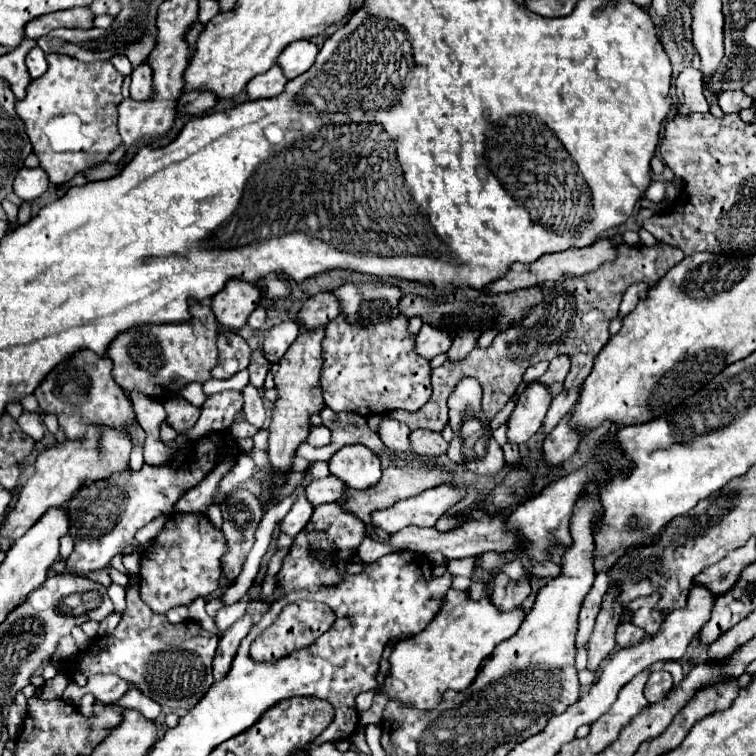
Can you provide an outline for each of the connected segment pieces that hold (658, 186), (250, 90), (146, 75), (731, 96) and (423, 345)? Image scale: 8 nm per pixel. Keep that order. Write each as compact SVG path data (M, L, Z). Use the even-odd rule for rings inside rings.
M655 180L655 182L647 188L645 198L651 200L651 202L659 202L659 200L663 198L663 188L667 188L667 182L663 182L663 180Z
M275 64L273 68L269 68L265 74L259 74L255 78L249 80L247 84L247 94L251 100L259 100L259 98L275 98L277 94L283 92L285 84L289 80L285 78L285 74L281 72L281 68Z
M147 62L137 66L131 74L131 98L133 100L149 100L153 96L153 70Z
M729 90L729 92L721 92L717 96L719 100L719 106L725 114L731 114L731 112L739 112L743 108L749 108L753 104L753 98L749 98L743 90Z
M423 324L421 332L417 334L417 352L427 360L433 360L437 354L447 352L451 342L453 336L449 336L449 332L441 332L431 324Z

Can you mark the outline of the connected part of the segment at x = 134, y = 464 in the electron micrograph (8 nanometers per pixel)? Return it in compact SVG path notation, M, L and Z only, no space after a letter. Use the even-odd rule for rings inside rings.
M135 444L131 454L129 454L129 466L133 470L139 470L143 466L143 446L141 444Z

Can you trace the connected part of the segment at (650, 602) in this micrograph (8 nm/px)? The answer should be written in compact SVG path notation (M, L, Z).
M651 594L649 598L643 598L643 600L637 598L629 604L631 606L631 616L633 616L629 622L645 628L645 632L649 636L657 634L659 632L657 628L661 628L661 622L663 622L661 614L657 610L657 600L659 600L659 594Z

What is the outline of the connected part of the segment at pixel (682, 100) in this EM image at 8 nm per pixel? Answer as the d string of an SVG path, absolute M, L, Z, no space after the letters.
M685 68L675 82L677 88L677 110L681 114L693 114L693 112L709 112L707 98L703 94L703 80L701 70Z

